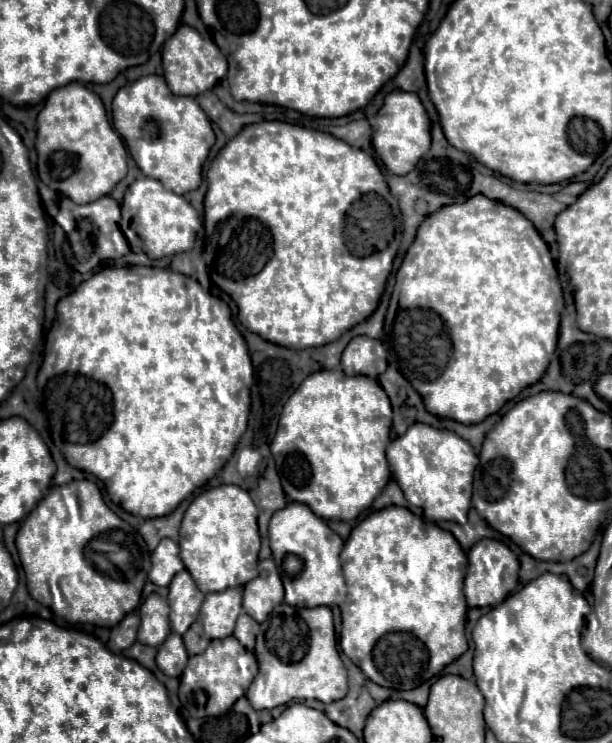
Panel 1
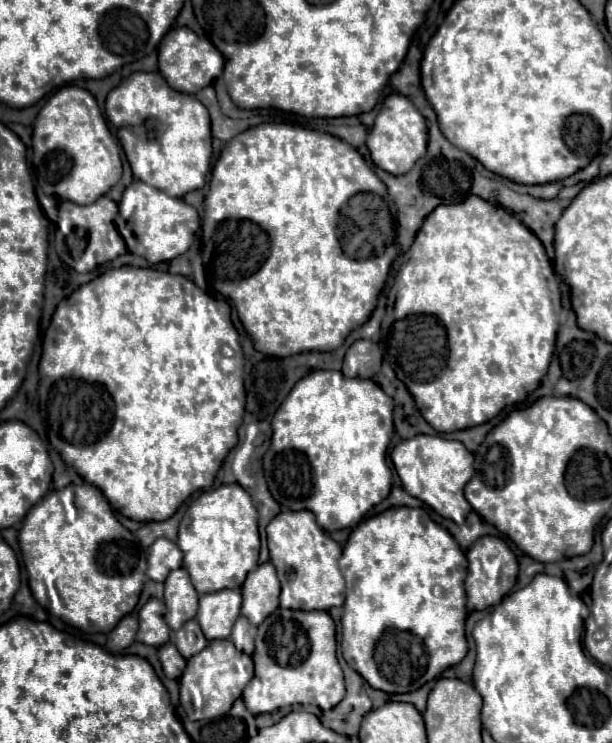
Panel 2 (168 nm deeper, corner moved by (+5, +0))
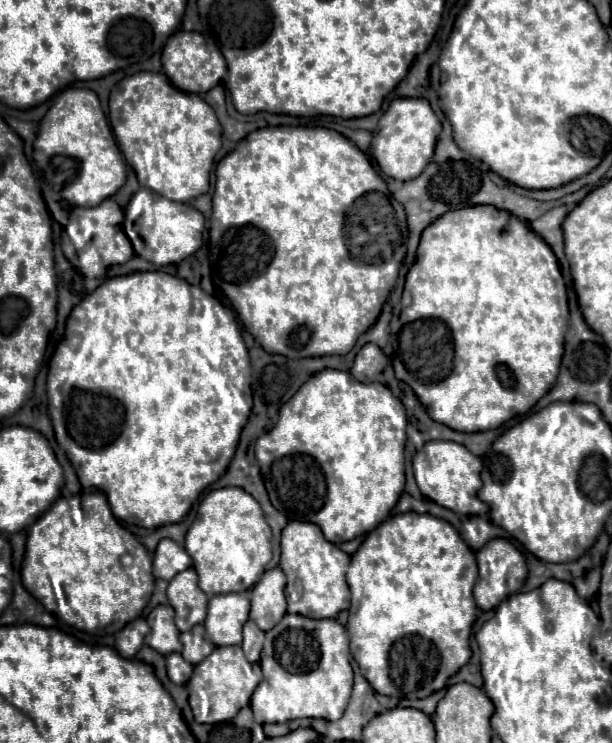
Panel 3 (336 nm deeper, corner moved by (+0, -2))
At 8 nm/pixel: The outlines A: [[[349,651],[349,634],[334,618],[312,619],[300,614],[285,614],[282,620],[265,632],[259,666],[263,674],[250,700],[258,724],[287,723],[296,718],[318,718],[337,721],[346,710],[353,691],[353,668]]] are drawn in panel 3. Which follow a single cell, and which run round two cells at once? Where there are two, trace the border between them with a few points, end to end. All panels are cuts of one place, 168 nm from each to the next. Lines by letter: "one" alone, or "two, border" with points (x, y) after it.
A: one

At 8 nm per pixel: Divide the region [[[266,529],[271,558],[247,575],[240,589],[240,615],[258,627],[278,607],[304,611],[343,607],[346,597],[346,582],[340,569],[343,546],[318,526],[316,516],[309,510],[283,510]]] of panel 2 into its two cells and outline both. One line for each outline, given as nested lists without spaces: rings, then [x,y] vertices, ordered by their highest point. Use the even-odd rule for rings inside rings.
[[[309,510],[281,511],[266,526],[270,561],[277,569],[280,582],[280,607],[291,610],[325,610],[343,607],[346,597],[346,582],[340,569],[342,545],[330,538],[316,522],[316,516]]]
[[[271,561],[255,567],[247,575],[242,588],[240,615],[258,627],[264,619],[280,607],[280,582],[277,569]]]

